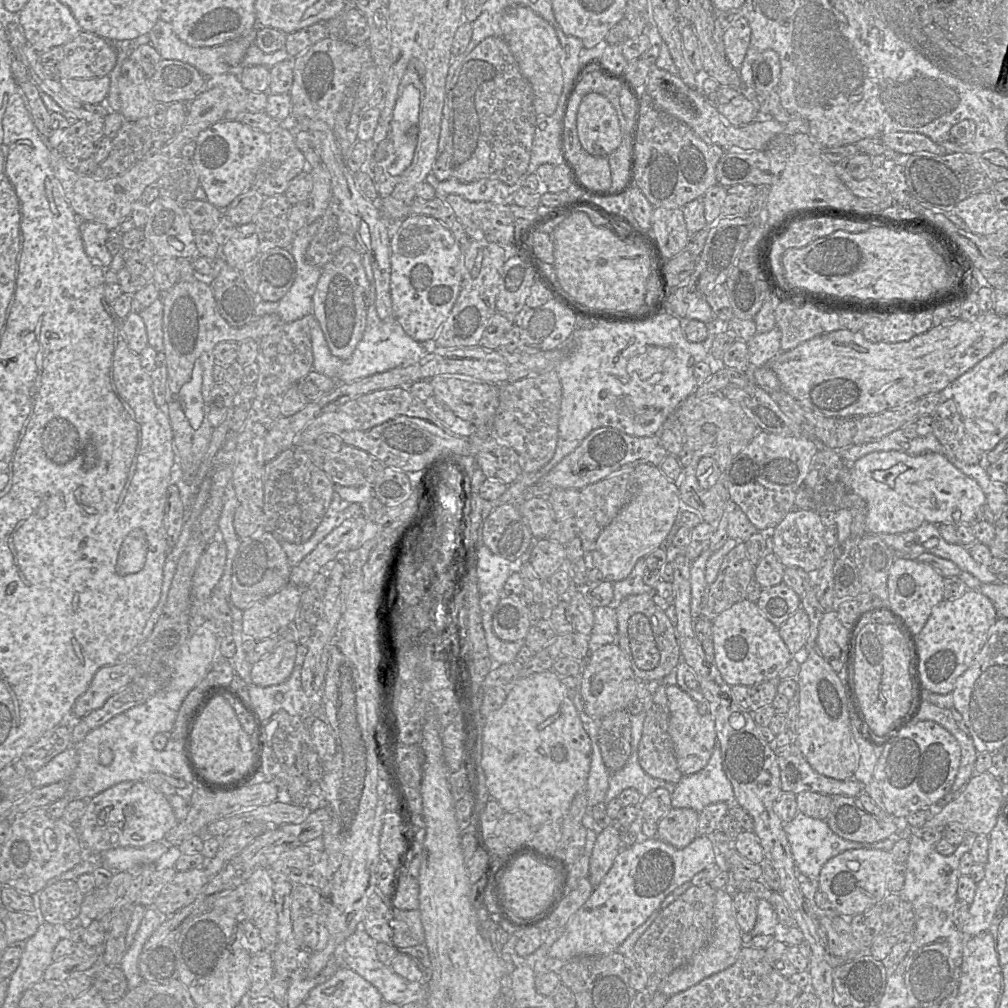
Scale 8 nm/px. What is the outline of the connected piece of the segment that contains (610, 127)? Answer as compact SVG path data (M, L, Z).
M586 94L577 109L576 128L579 141L589 154L607 158L621 144L623 132L617 112L601 94Z

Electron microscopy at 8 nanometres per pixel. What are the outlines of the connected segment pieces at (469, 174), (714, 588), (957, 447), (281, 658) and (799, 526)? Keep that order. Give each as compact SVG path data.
M488 37L479 43L471 52L462 54L457 60L451 62L447 81L445 106L441 133L439 138L438 154L434 163L432 173L440 180L458 180L460 182L472 182L484 178L497 178L507 185L515 184L526 172L531 155L533 138L536 130L537 114L534 110L534 94L530 83L521 73L519 66L511 53L506 42L500 37Z
M740 542L725 556L717 578L706 585L700 617L713 621L733 604L746 599L755 566L749 559L745 543Z
M953 398L941 402L932 413L932 433L944 448L966 464L977 464L982 451L972 441Z
M287 642L263 659L252 664L252 682L258 686L268 687L285 682L293 672L298 644Z
M794 509L770 531L772 552L785 567L798 567L806 572L817 572L827 558L829 547L824 541L826 526L819 513L811 509Z

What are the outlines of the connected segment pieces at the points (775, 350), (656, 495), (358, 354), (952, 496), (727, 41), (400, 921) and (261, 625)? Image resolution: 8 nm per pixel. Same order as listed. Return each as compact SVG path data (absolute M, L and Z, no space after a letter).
M776 326L770 331L756 333L746 342L748 361L752 369L764 367L781 352L781 333Z
M642 463L634 468L635 493L614 520L601 532L590 553L585 553L591 567L598 568L611 582L624 580L635 564L652 551L668 543L669 533L682 511L676 482L668 479L658 466Z
M361 253L361 255L362 263L370 282L370 305L367 312L365 331L351 356L347 359L340 359L334 356L328 347L318 321L312 320L310 327L313 370L335 378L342 383L350 383L392 368L409 365L418 361L427 352L425 347L410 337L398 322L385 323L379 318L375 305L376 290L370 259L366 253Z
M897 450L870 452L851 465L853 491L866 504L866 531L870 534L899 534L930 523L971 526L980 519L985 495L979 484L956 468L943 454L911 455Z
M739 17L722 34L726 57L738 70L745 58L751 38L751 28L746 18Z
M392 908L393 943L399 947L411 947L424 944L425 934L418 909L399 910Z
M289 583L277 593L243 610L245 636L264 640L289 626L297 615L304 589Z

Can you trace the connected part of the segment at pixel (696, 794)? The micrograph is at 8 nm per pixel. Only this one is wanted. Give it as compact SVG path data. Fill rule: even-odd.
M718 740L707 765L697 773L683 776L676 784L671 805L700 812L717 802L736 803L732 784L723 769Z

